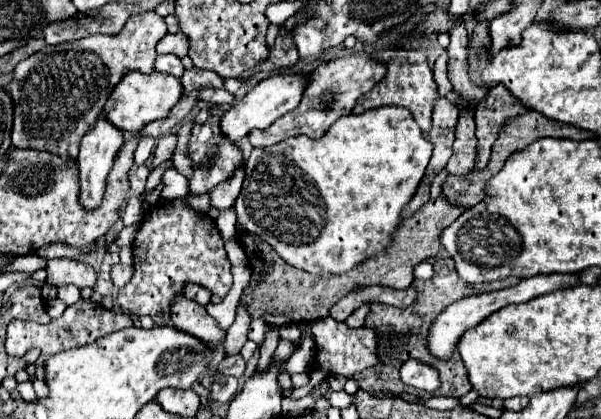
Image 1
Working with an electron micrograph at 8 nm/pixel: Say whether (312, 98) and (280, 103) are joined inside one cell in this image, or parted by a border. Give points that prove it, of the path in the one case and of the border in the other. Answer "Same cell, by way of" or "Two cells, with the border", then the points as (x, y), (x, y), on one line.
Two cells, with the border (267, 128), (279, 117), (283, 117), (283, 115), (290, 113), (299, 106), (299, 103), (302, 101), (303, 91), (305, 91), (307, 86), (307, 75)

